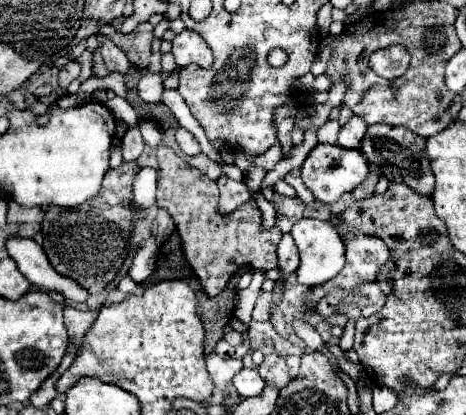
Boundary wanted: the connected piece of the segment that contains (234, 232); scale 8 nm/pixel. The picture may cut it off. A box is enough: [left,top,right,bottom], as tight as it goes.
[156,146,283,296]

